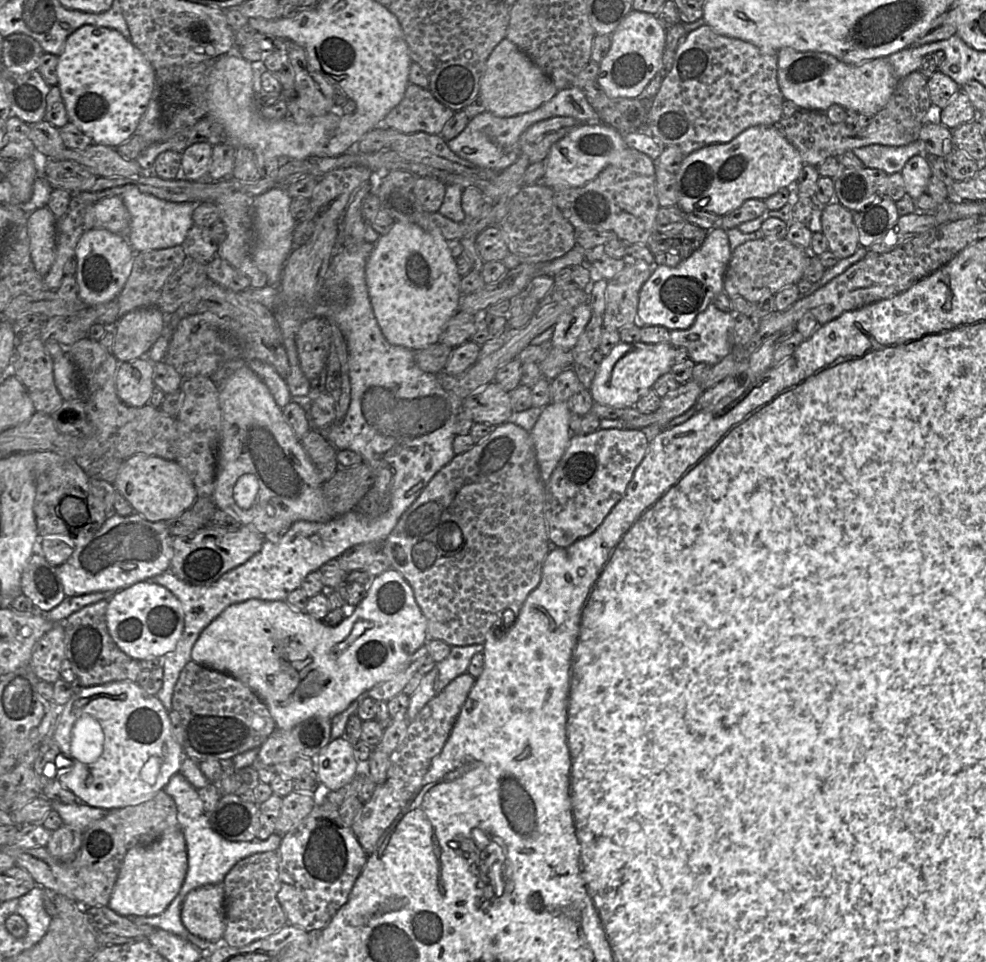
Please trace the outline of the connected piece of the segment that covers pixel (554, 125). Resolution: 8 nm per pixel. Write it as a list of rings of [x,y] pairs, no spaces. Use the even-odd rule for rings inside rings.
[[[553,117],[537,122],[520,136],[520,154],[526,155],[530,164],[543,162],[551,147],[579,125],[580,122],[571,117]]]

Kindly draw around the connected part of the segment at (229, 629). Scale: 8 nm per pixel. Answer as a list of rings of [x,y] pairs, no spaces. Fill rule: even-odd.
[[[389,569],[377,577],[372,577],[368,586],[366,597],[354,608],[346,610],[346,618],[337,626],[330,627],[321,620],[309,616],[306,612],[297,611],[286,601],[266,601],[249,599],[231,605],[224,610],[199,636],[191,651],[191,660],[199,665],[209,667],[218,672],[232,676],[244,683],[266,704],[276,728],[290,730],[297,724],[313,717],[333,718],[343,711],[360,694],[368,691],[375,685],[387,681],[401,670],[409,657],[428,641],[427,619],[416,602],[410,584],[395,569]]]

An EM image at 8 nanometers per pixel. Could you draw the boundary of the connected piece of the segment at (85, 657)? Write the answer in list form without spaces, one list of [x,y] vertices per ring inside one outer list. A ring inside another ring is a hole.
[[[109,600],[83,607],[64,622],[66,659],[83,687],[104,685],[114,681],[136,682],[141,671],[139,661],[125,654],[110,636],[106,612]]]

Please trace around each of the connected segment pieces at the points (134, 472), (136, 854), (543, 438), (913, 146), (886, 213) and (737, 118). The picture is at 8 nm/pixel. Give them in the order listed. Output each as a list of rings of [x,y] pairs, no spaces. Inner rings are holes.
[[[135,454],[123,461],[114,482],[116,491],[120,493],[140,514],[150,522],[169,521],[188,510],[198,499],[193,481],[188,472],[176,461],[166,460],[155,455]]]
[[[179,827],[168,829],[154,842],[128,850],[121,864],[108,907],[124,917],[157,916],[179,893],[187,869],[188,856],[183,833]]]
[[[551,402],[542,409],[530,431],[544,483],[550,479],[571,439],[570,413],[569,402]]]
[[[920,140],[905,146],[871,144],[852,150],[867,168],[879,169],[888,175],[902,171],[906,162],[915,155],[926,155]]]
[[[878,198],[860,211],[852,212],[858,231],[859,246],[869,249],[881,240],[896,224],[899,214],[891,198]]]
[[[703,25],[687,33],[685,39],[675,51],[674,63],[671,70],[663,79],[656,96],[649,102],[648,132],[663,146],[673,146],[685,156],[707,145],[728,143],[745,129],[752,126],[777,125],[782,119],[782,107],[785,101],[777,81],[777,49],[772,47],[758,47],[750,42],[716,33],[709,25]]]

